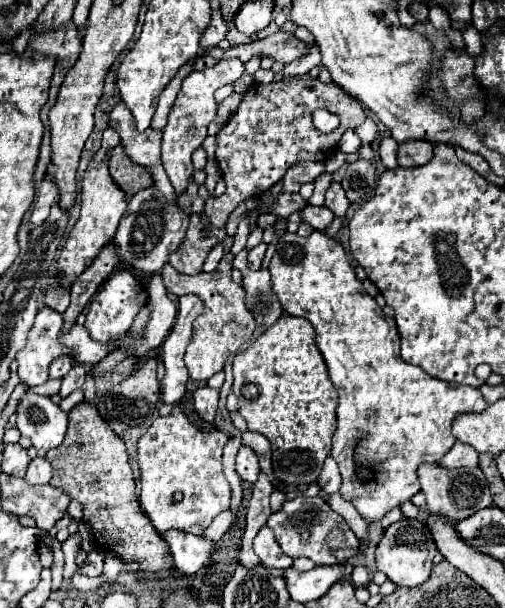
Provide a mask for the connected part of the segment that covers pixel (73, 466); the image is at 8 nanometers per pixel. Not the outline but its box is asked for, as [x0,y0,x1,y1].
[47,402,171,576]

